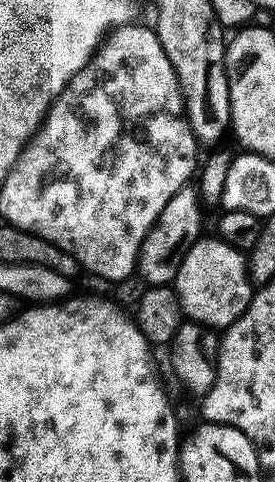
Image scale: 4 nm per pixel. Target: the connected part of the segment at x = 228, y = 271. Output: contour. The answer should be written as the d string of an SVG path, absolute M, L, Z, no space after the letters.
M217 236L200 237L199 241L193 243L187 255L181 260L181 268L175 277L173 289L179 298L180 308L190 321L200 322L208 328L232 326L246 312L247 306L251 302L253 283L249 277L248 259L245 257L244 251L233 249Z

